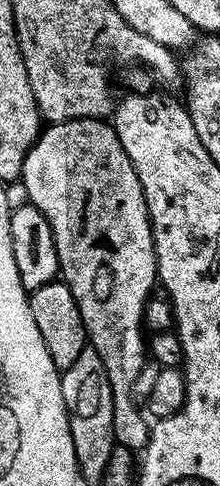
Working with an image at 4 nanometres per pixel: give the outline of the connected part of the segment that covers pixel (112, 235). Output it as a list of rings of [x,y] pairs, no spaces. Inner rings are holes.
[[[81,119],[80,121],[61,121],[51,123],[40,132],[39,138],[35,141],[35,146],[29,151],[25,159],[25,167],[21,178],[21,186],[27,192],[26,200],[49,219],[49,227],[53,231],[53,239],[57,243],[57,259],[59,260],[59,272],[61,279],[73,291],[73,299],[77,299],[77,307],[81,311],[81,319],[85,323],[85,331],[90,348],[97,351],[101,363],[105,367],[105,375],[109,379],[109,387],[113,395],[113,435],[115,444],[123,445],[132,451],[142,451],[147,447],[149,436],[149,421],[143,418],[143,413],[138,409],[137,398],[133,393],[133,383],[137,383],[137,375],[141,367],[149,359],[149,345],[145,340],[145,326],[143,320],[143,310],[147,305],[147,300],[152,296],[151,288],[156,288],[157,274],[155,271],[155,244],[153,243],[153,231],[151,230],[151,220],[149,211],[145,203],[145,191],[141,191],[141,179],[137,179],[137,171],[133,171],[133,163],[129,163],[129,155],[125,155],[125,147],[117,139],[114,128],[106,120]]]

